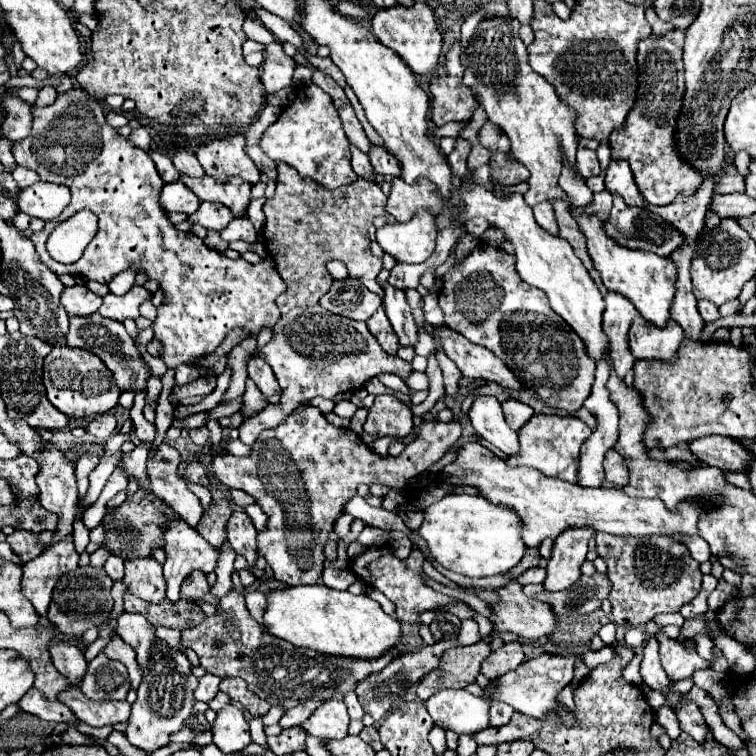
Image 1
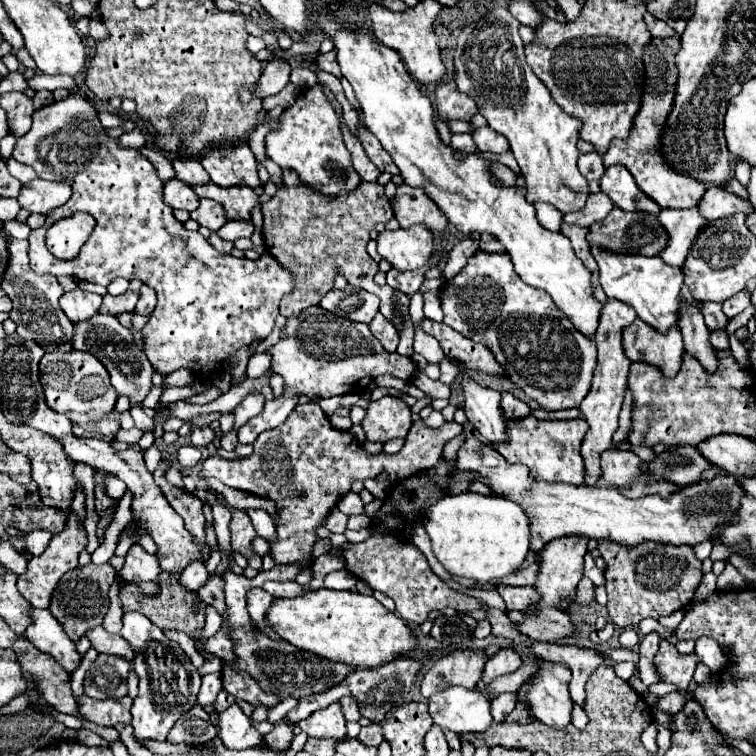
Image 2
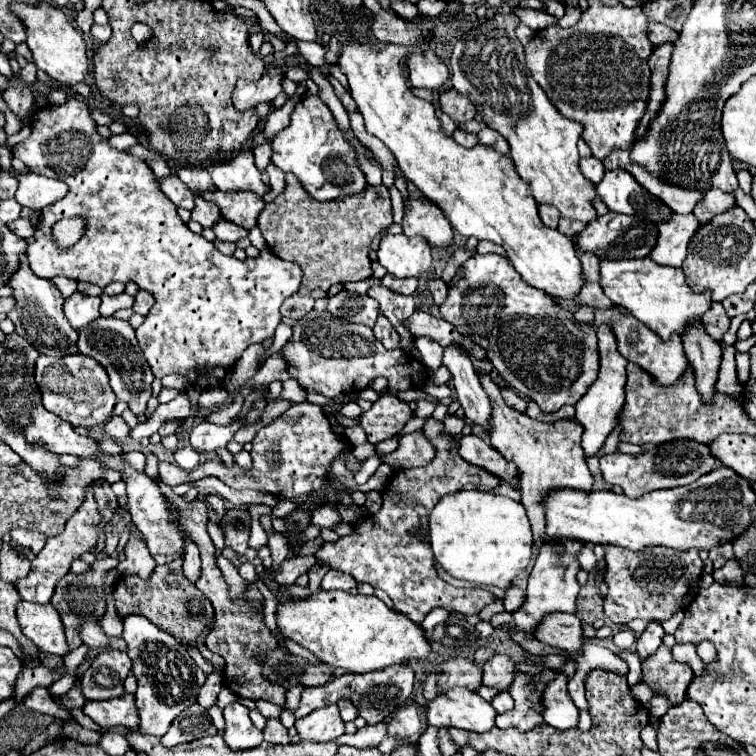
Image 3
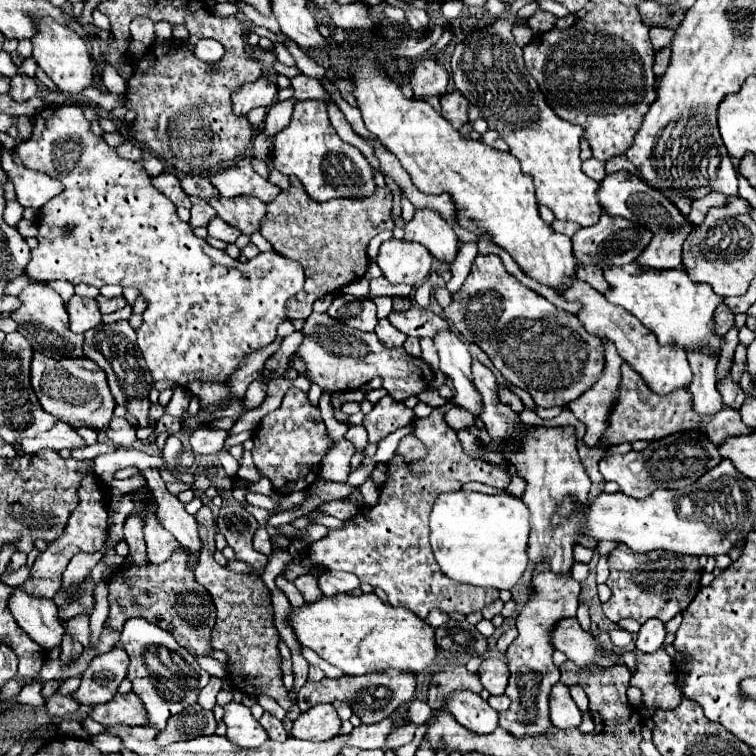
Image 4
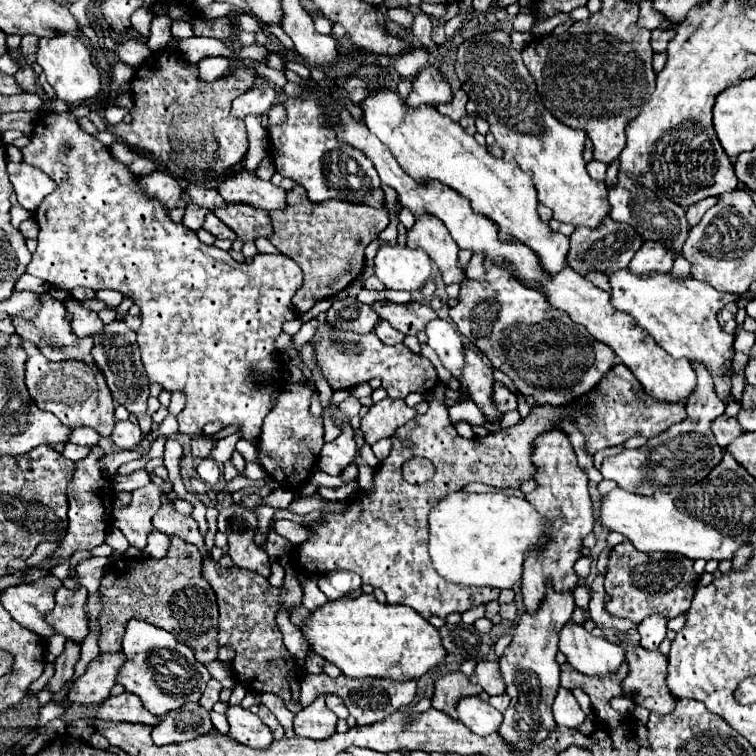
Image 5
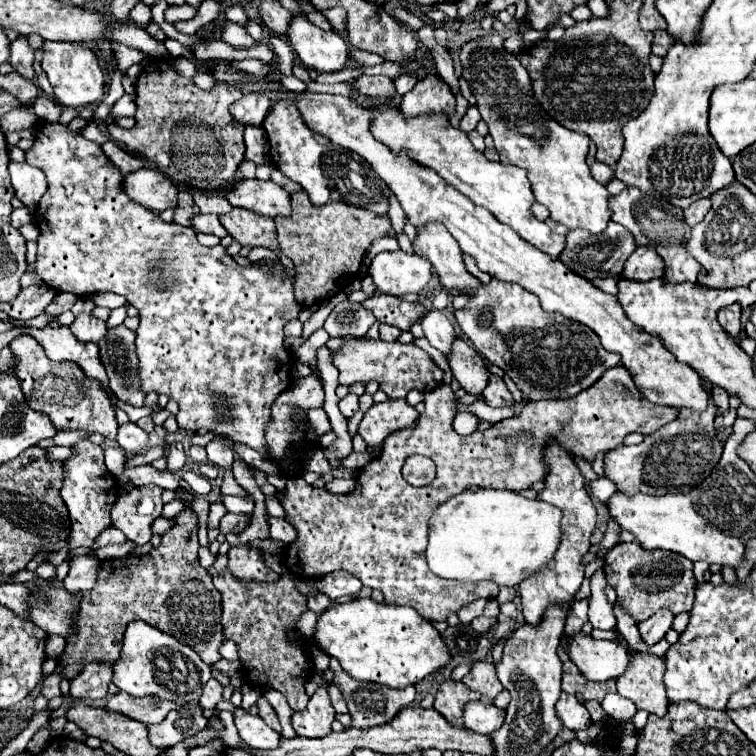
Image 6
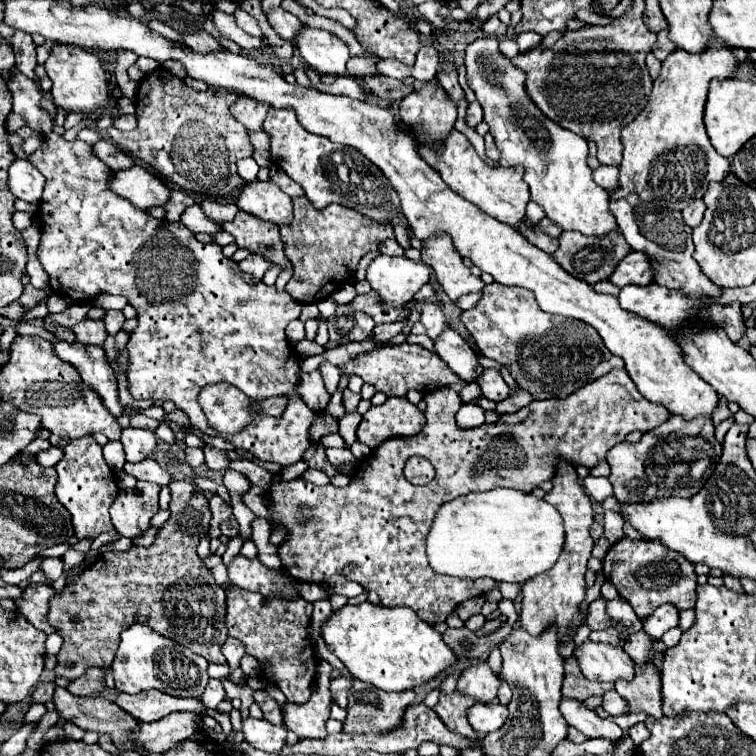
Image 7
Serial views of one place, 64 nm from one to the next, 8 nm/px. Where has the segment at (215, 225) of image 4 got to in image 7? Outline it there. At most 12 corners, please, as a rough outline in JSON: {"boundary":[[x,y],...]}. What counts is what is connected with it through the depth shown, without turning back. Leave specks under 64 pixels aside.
{"boundary":[[198,204],[182,212],[180,224],[190,232],[214,234],[220,226],[204,216]]}

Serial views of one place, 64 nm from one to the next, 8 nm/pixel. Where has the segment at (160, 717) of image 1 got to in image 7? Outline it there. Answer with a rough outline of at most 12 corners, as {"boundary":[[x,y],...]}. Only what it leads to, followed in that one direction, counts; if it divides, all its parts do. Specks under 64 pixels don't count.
{"boundary":[[146,624],[122,632],[120,692],[200,698],[208,662]]}

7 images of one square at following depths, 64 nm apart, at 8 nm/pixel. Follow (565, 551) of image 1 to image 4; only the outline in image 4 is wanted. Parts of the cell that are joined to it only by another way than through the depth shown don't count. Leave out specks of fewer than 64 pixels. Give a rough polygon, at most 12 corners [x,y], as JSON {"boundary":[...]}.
{"boundary":[[538,566],[506,650],[512,706],[500,728],[544,734],[560,680],[552,630],[576,616],[580,584]]}

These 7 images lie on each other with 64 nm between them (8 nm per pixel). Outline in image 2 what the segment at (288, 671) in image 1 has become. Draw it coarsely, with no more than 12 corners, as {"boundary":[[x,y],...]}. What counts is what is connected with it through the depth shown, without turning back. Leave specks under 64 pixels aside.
{"boundary":[[276,564],[248,580],[224,572],[240,670],[282,698],[322,692],[352,668],[254,634],[246,592],[290,582],[304,568]]}

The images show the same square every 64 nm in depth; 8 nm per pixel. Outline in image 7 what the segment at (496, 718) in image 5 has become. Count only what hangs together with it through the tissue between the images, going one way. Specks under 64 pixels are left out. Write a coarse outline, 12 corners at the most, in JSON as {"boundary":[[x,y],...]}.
{"boundary":[[474,704],[468,722],[478,734],[498,730],[508,718],[504,704]]}

